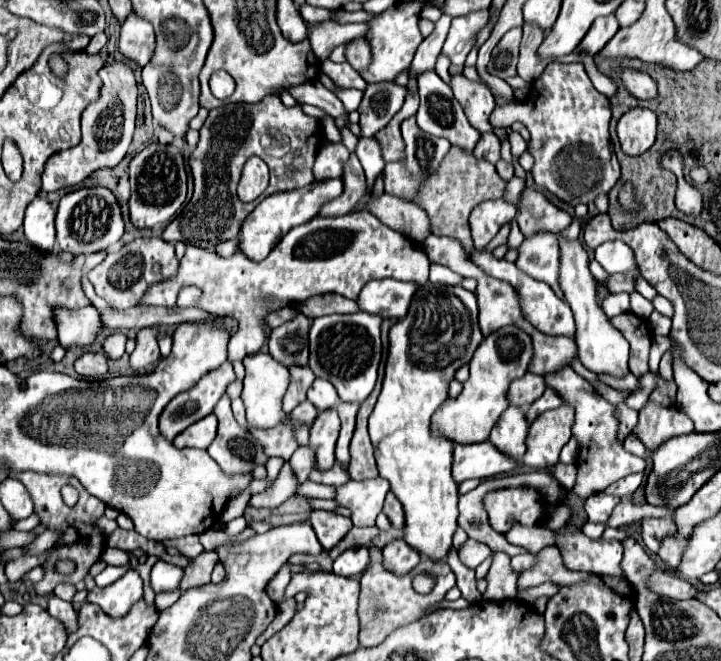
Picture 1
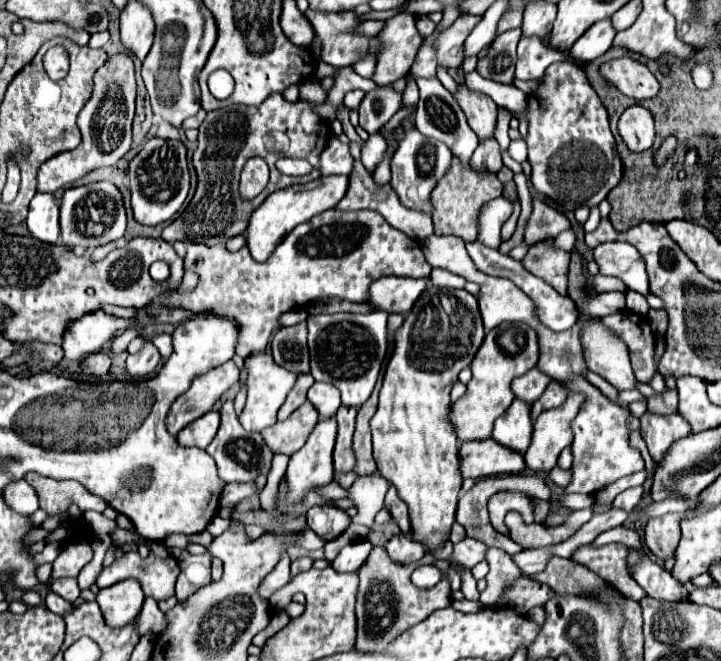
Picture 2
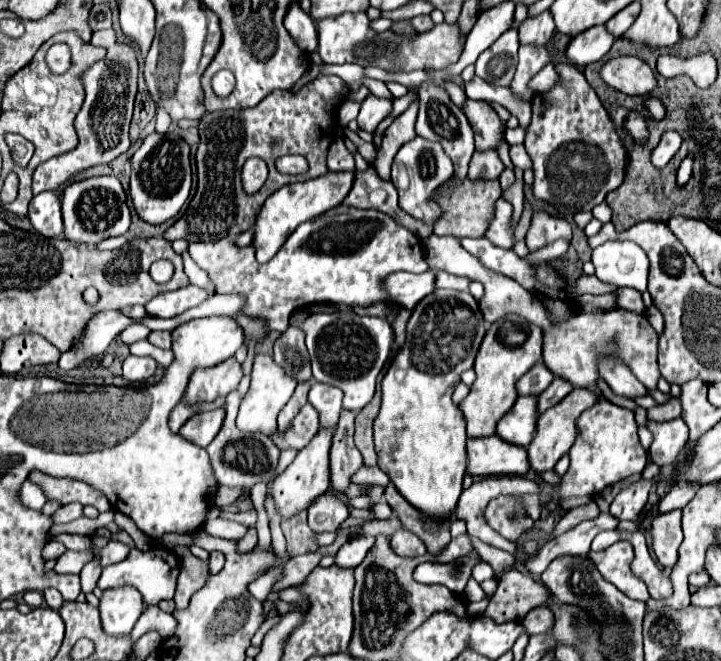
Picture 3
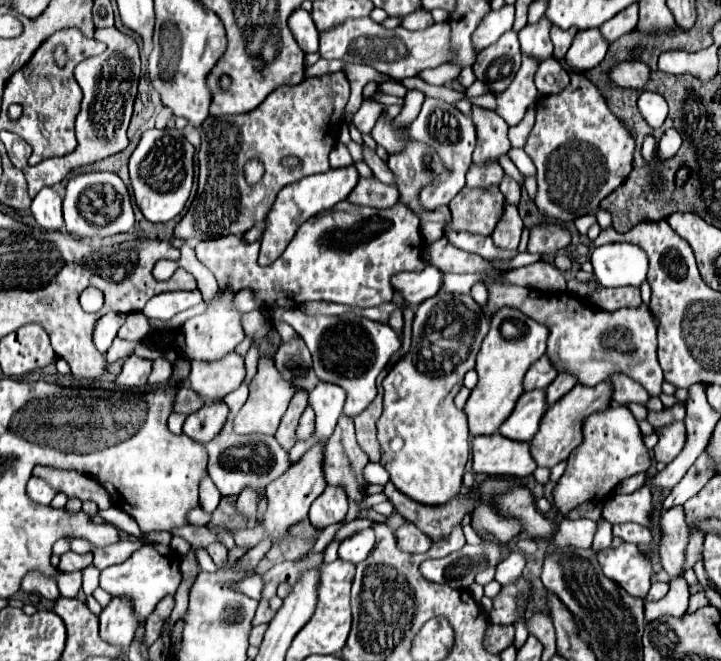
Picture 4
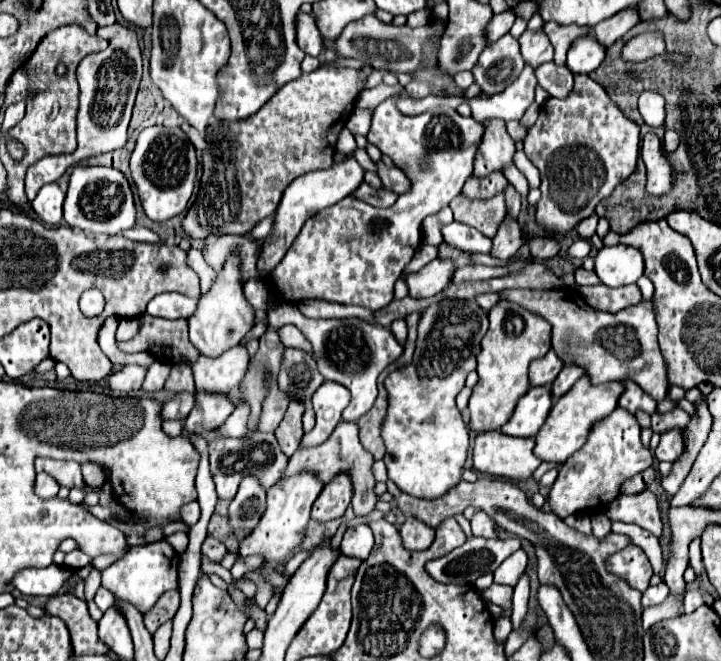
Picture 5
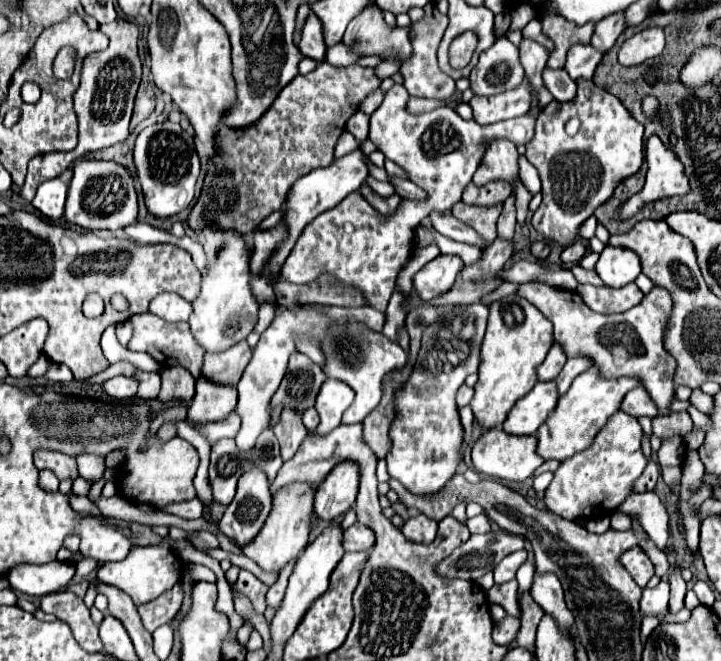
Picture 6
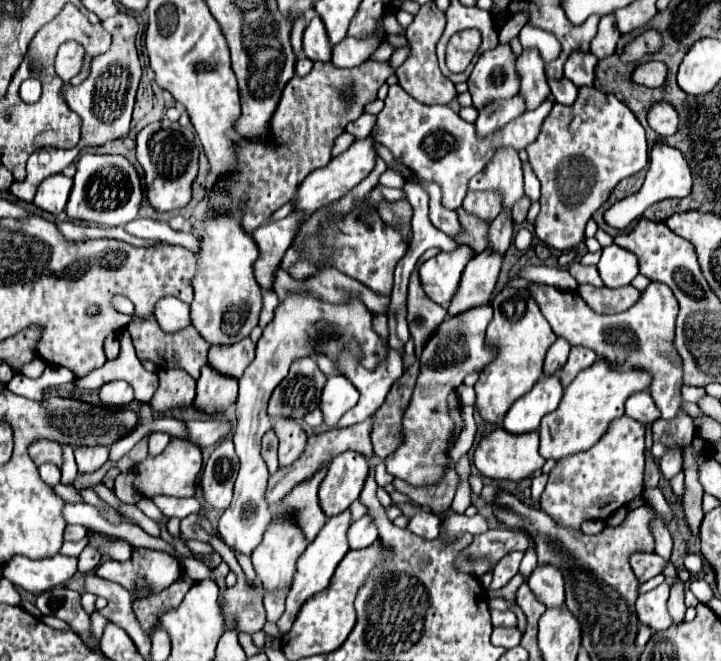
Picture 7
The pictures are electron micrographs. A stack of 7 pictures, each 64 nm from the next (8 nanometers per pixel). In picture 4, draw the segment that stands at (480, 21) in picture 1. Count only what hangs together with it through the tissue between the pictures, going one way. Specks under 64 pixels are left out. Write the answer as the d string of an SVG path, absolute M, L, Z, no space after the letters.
M370 16L364 18L348 18L342 24L320 32L320 56L326 60L344 60L354 64L366 64L374 70L394 78L402 80L406 76L416 76L418 72L426 68L436 68L446 62L452 62L456 58L456 52L450 44L450 24L434 24L426 30L406 30L406 28L394 28L386 30L378 22L374 22Z

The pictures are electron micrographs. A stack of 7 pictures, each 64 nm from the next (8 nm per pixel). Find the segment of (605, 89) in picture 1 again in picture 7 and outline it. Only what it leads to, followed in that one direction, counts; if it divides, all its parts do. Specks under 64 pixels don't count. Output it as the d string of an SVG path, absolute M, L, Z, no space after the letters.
M516 94L510 100L494 100L492 104L486 104L484 108L478 110L478 118L474 122L478 136L492 134L494 130L502 128L504 124L508 124L510 120L514 120L524 112L526 112L526 104L522 94Z

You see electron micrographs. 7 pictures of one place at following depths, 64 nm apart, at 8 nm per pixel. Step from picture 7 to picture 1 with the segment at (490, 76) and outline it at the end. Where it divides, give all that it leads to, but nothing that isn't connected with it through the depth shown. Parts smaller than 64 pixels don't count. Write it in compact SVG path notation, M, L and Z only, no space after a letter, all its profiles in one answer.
M512 28L504 34L504 38L498 42L498 46L492 52L492 60L488 64L488 72L506 80L510 76L516 76L516 64L520 56L520 40L522 40L522 28Z

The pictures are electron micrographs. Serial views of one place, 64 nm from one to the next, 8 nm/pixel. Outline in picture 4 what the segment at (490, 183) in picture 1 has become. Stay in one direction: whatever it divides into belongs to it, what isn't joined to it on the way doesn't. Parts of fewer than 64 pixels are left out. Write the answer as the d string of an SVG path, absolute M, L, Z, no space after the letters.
M496 185L462 188L448 204L452 218L446 224L446 230L490 236L502 216L504 200Z

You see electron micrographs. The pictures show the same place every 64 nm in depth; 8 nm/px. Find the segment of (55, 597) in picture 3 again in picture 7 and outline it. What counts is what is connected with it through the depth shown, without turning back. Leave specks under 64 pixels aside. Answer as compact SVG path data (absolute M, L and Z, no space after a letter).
M62 554L44 560L28 560L26 556L14 556L12 562L2 568L2 576L26 592L42 594L50 588L64 586L66 580L74 576L76 562L78 558Z

